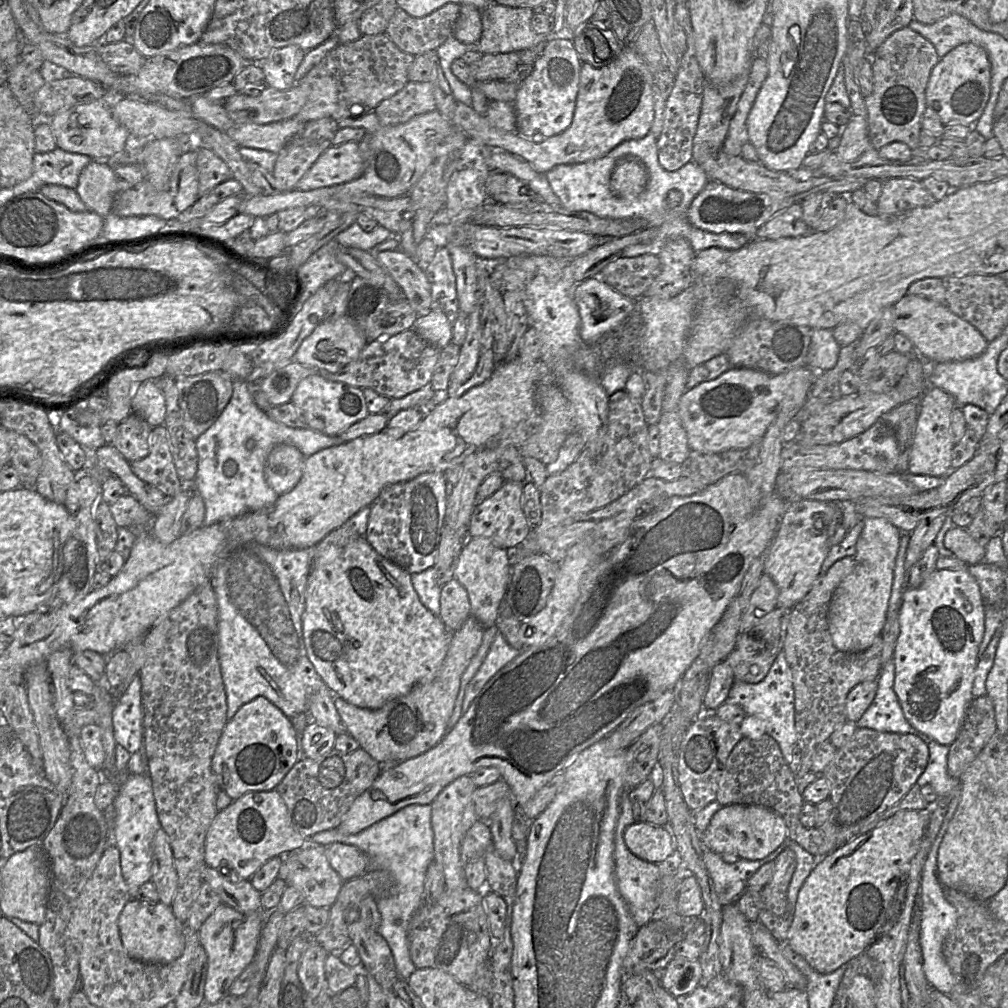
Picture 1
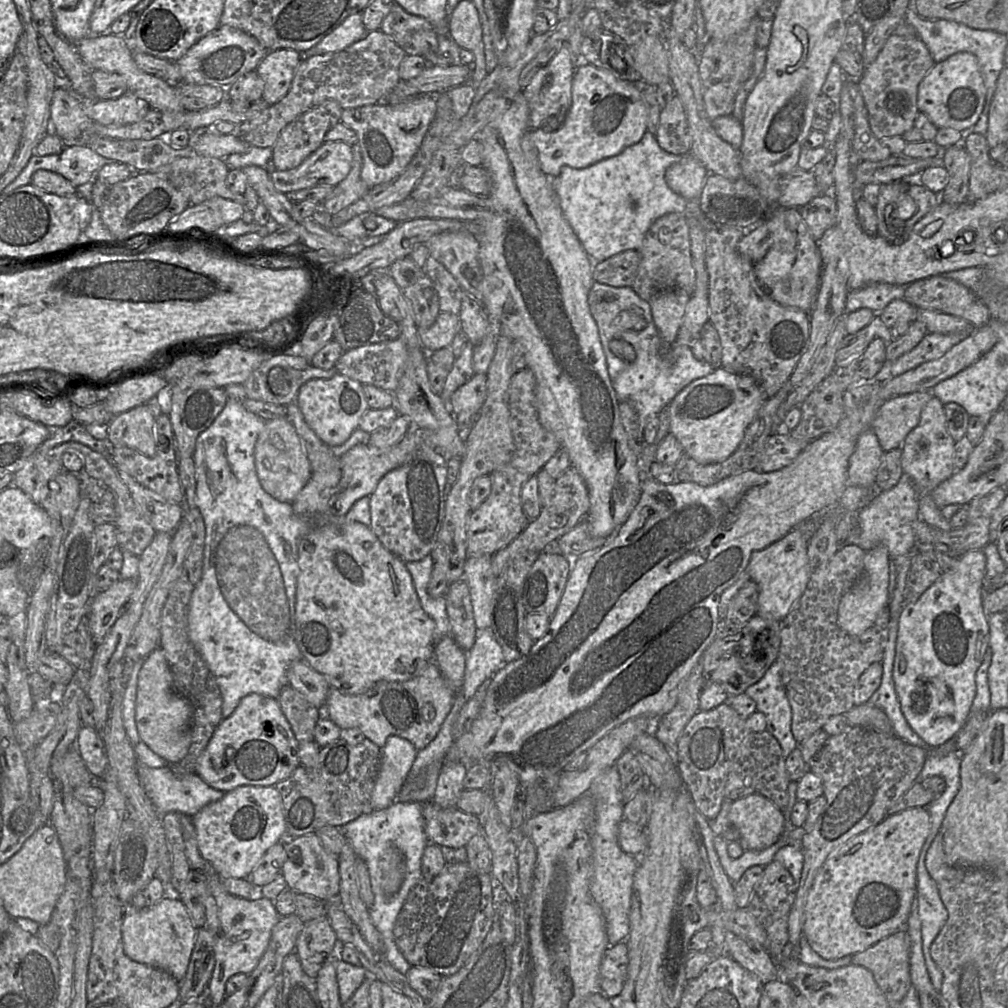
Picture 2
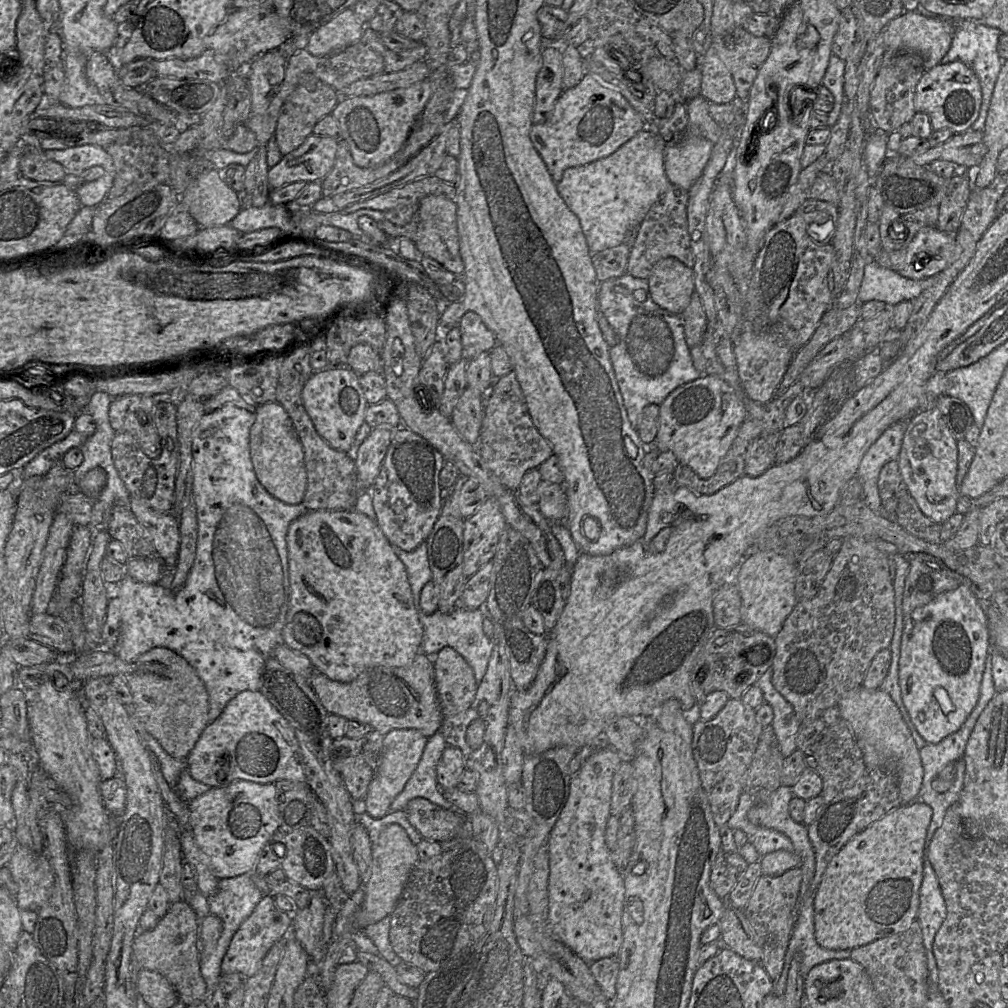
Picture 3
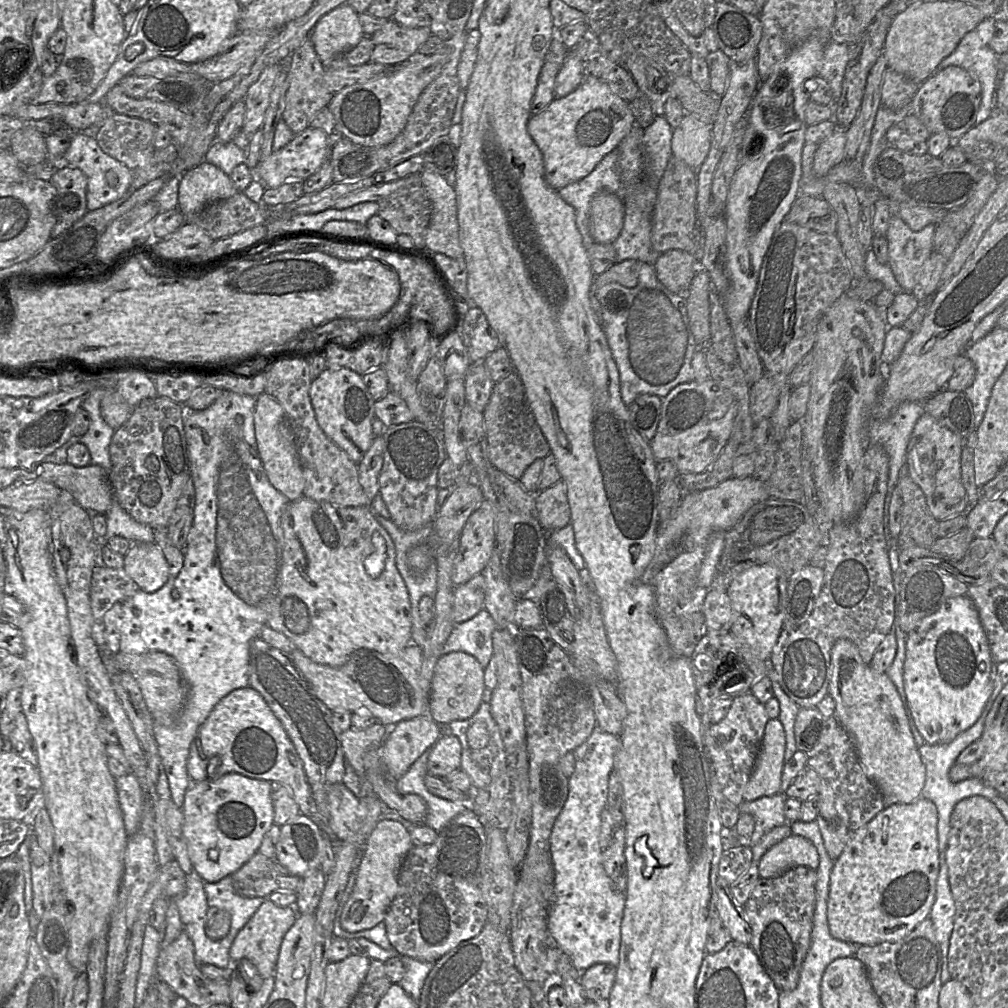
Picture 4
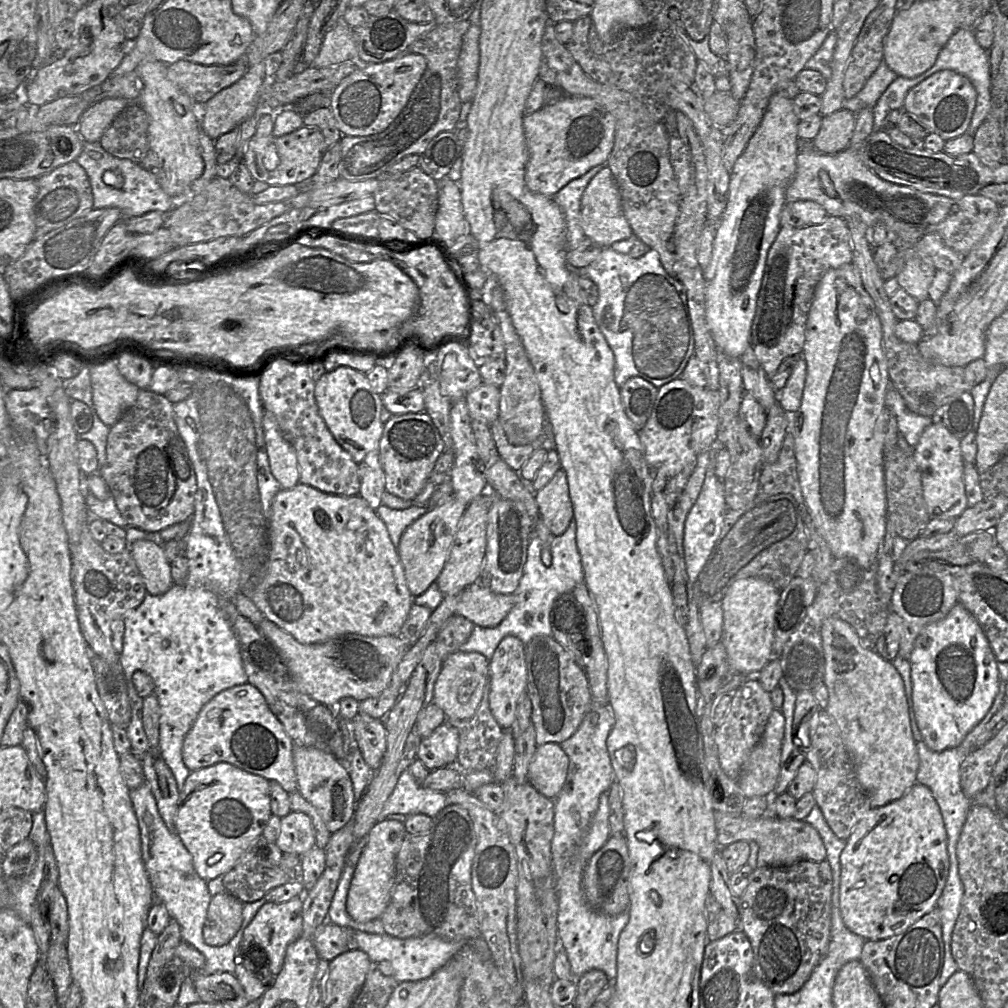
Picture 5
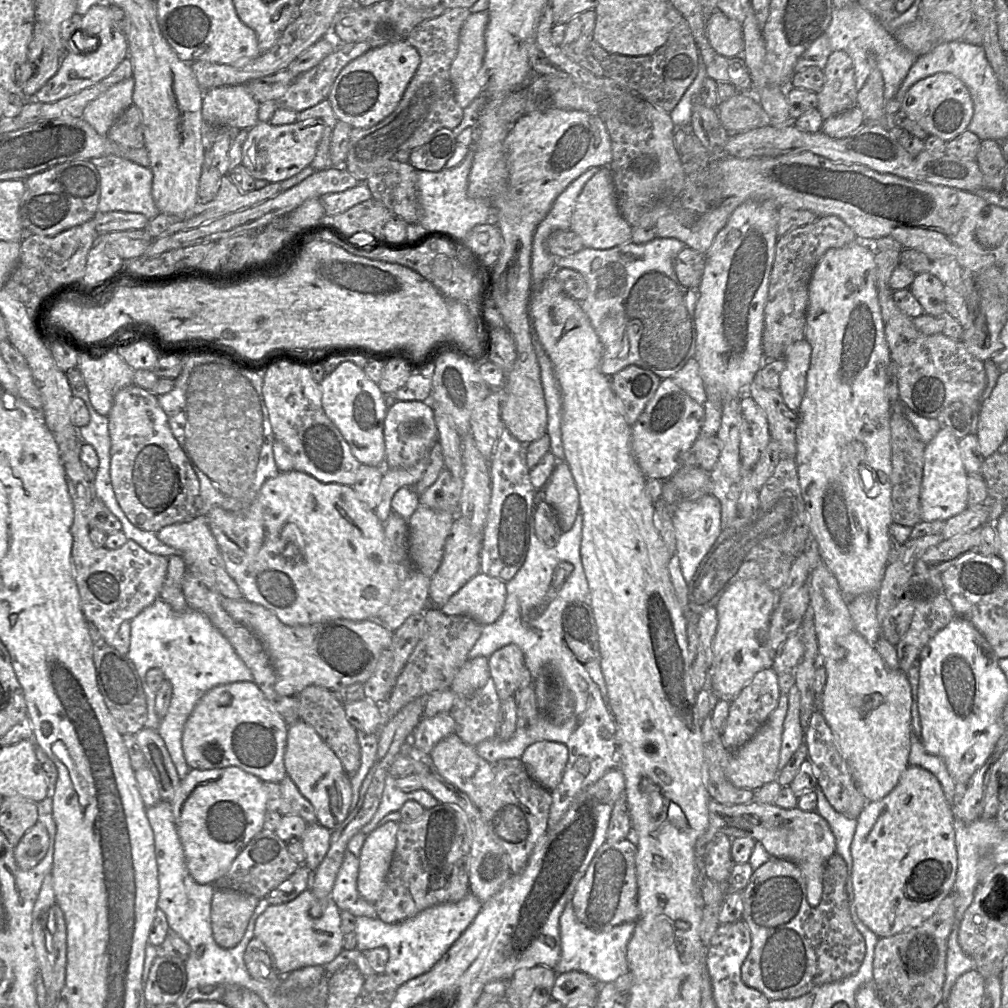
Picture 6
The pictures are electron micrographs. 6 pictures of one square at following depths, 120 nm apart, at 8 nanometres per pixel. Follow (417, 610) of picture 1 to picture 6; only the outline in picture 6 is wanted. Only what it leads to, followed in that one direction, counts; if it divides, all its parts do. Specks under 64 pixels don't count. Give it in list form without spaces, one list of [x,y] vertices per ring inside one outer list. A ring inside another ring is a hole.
[[[296,470],[286,473],[280,472],[278,476],[267,479],[263,483],[256,499],[247,508],[232,512],[221,507],[213,507],[206,514],[205,519],[216,539],[225,568],[238,585],[243,598],[270,610],[282,623],[288,626],[311,625],[332,619],[352,621],[377,619],[378,612],[388,603],[397,585],[396,567],[387,545],[383,523],[379,521],[373,510],[357,498],[350,486],[322,483],[308,474]]]

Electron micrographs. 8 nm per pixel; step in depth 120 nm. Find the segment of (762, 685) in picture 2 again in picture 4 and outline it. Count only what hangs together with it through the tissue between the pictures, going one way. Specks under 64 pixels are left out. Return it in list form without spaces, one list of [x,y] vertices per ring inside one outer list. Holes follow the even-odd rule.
[[[772,667],[769,668],[767,675],[772,681],[773,695],[779,701],[780,712],[777,718],[781,721],[785,732],[784,763],[786,763],[798,750],[795,743],[794,723],[800,707],[784,692]]]

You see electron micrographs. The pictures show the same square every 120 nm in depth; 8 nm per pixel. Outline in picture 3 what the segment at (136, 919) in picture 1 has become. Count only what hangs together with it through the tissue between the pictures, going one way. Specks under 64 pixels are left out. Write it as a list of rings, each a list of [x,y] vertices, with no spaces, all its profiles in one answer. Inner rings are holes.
[[[184,901],[171,904],[156,927],[139,931],[132,944],[132,961],[139,968],[163,975],[186,1006],[206,1002],[209,993],[199,965],[199,921],[194,910]]]

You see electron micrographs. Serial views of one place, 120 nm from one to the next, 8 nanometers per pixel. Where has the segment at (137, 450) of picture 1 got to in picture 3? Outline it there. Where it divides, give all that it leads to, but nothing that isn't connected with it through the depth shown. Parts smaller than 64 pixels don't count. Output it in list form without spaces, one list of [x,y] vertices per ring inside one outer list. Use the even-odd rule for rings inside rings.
[[[122,396],[113,398],[109,408],[109,422],[113,430],[116,433],[132,435],[144,454],[151,459],[161,455],[161,439],[154,426],[154,409],[159,402],[159,397],[167,396]]]

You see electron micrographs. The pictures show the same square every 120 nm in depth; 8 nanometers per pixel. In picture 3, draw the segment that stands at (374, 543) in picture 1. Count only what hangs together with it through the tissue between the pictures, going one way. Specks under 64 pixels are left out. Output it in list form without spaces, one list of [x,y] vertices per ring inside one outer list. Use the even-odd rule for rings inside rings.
[[[395,427],[386,457],[372,487],[376,523],[391,546],[411,552],[426,542],[443,507],[440,471],[443,455],[407,427]]]

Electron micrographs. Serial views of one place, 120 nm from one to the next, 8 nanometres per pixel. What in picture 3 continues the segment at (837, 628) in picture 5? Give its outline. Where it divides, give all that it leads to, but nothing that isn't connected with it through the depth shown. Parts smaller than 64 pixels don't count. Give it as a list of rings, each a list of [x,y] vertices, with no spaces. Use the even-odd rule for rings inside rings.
[[[862,686],[848,691],[839,700],[840,717],[851,728],[868,768],[896,767],[901,805],[919,800],[923,783],[920,750],[891,696],[881,689]]]

